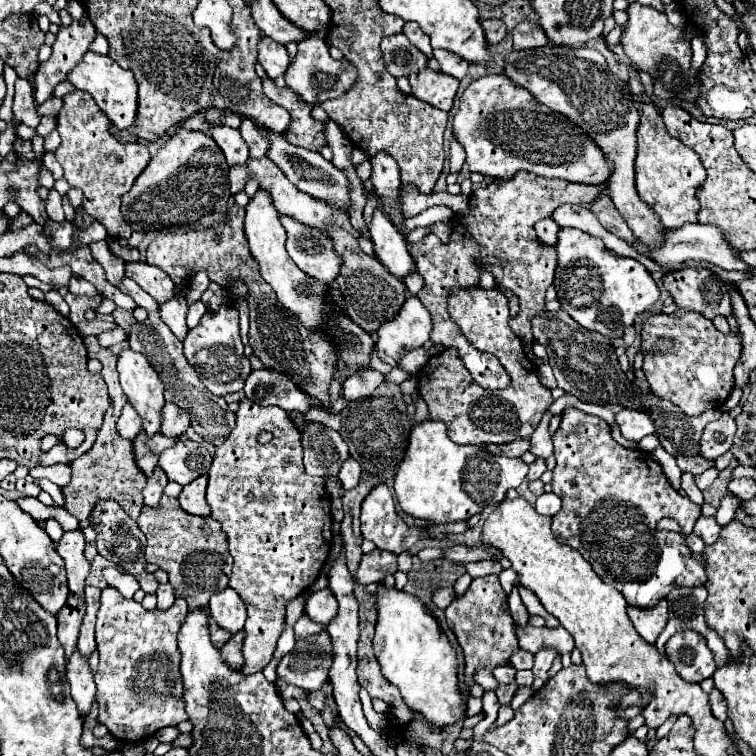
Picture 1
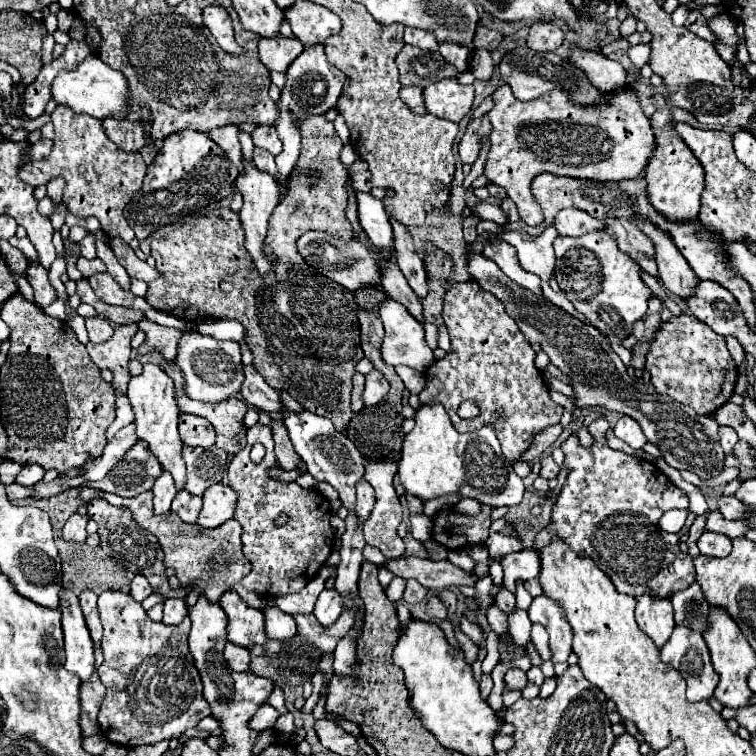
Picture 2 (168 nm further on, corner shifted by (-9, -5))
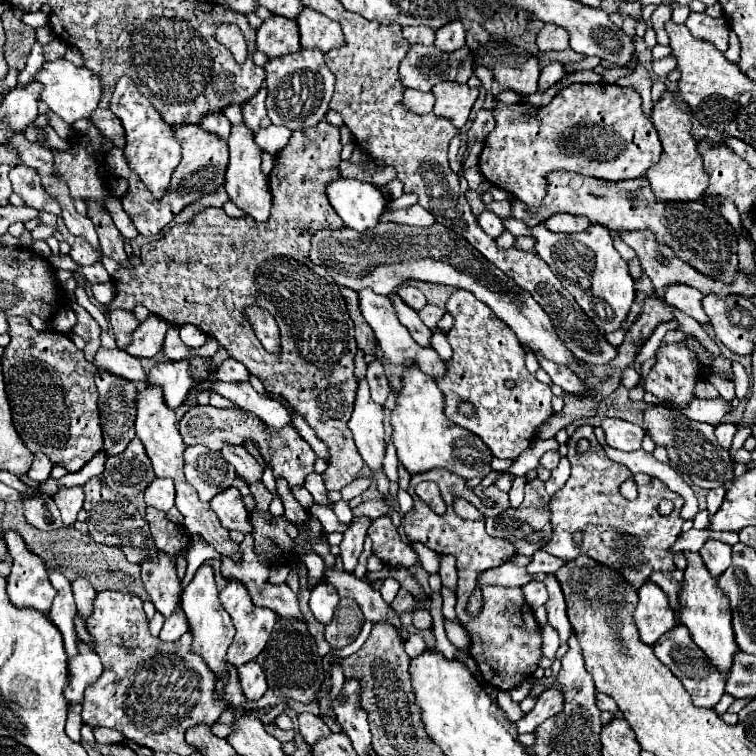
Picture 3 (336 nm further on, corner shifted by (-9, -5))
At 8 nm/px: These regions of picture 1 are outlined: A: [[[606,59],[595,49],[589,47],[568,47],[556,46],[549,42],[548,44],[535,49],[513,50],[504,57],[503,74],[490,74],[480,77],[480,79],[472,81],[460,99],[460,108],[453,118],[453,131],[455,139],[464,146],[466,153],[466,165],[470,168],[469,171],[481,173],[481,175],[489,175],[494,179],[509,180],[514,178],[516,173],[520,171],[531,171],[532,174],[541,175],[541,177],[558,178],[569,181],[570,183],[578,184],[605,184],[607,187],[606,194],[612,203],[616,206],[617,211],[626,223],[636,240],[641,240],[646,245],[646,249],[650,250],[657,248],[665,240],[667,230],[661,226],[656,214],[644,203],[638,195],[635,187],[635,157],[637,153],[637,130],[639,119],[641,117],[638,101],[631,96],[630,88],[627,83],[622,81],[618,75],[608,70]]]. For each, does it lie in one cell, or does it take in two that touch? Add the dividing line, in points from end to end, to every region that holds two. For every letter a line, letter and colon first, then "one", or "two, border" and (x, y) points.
A: two, border (503, 74), (555, 112), (565, 115), (590, 137), (612, 165), (605, 183)

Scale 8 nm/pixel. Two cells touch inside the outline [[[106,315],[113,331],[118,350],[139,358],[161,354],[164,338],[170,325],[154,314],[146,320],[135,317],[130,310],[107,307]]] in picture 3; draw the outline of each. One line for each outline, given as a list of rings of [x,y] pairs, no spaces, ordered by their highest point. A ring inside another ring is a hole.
[[[107,307],[106,315],[109,325],[113,331],[114,339],[118,344],[118,350],[124,351],[131,342],[132,334],[140,326],[141,319],[135,317],[135,313],[130,310]]]
[[[150,314],[146,320],[140,321],[140,326],[132,334],[131,342],[124,352],[139,358],[155,357],[161,354],[164,338],[170,325],[154,314]]]

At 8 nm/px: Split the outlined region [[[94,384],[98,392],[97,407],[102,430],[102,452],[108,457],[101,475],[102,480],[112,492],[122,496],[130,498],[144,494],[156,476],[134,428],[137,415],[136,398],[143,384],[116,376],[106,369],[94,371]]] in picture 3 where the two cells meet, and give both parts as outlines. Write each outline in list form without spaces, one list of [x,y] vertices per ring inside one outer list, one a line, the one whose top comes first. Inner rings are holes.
[[[106,369],[94,371],[94,384],[98,392],[97,407],[102,430],[102,452],[105,452],[107,457],[116,456],[125,452],[131,440],[136,438],[134,428],[137,415],[136,398],[143,384],[116,376]]]
[[[137,437],[131,440],[131,443],[125,449],[125,452],[108,457],[101,477],[103,482],[105,482],[105,485],[108,486],[112,492],[128,498],[144,494],[144,491],[151,481],[156,479],[149,457],[147,457],[147,454],[145,453],[141,440],[138,440]]]

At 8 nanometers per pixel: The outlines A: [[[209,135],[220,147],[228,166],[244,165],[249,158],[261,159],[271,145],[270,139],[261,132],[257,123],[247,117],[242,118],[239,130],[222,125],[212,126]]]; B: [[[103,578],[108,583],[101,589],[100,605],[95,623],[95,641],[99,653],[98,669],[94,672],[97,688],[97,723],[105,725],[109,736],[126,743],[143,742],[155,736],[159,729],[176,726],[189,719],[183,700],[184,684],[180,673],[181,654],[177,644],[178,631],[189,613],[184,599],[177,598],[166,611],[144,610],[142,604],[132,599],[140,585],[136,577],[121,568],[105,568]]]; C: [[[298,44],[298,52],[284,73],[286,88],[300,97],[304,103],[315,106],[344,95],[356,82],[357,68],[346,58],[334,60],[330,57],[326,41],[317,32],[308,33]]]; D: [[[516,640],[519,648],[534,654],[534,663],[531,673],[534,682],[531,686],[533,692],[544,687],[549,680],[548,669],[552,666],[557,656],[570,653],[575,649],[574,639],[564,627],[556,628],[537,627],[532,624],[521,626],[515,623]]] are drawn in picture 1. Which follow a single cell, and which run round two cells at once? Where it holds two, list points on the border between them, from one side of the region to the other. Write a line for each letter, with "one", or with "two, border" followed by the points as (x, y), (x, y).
A: two, border (239, 130), (241, 138), (247, 145), (249, 157)
B: two, border (108, 586), (114, 587), (126, 598), (131, 599)
C: one
D: two, border (534, 654), (542, 647), (553, 647), (560, 654)

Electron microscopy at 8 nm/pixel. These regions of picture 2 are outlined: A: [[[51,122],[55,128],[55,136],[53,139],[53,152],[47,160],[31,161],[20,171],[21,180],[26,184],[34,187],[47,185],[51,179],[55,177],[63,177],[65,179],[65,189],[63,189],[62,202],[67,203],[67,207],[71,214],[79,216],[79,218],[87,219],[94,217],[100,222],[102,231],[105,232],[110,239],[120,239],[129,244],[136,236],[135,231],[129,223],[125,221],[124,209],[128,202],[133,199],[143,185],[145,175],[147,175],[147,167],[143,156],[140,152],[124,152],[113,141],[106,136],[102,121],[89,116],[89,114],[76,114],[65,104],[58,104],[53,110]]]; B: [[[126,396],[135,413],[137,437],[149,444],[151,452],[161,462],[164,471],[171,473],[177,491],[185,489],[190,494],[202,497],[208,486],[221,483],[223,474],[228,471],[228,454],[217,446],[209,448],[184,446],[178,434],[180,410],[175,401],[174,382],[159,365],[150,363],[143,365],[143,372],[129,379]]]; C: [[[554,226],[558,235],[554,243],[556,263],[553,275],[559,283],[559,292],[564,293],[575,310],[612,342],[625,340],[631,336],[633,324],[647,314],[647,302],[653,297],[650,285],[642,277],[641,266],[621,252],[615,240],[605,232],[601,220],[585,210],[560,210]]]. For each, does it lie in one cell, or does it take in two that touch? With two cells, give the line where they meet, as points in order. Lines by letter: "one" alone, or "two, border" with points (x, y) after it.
A: one
B: two, border (183, 444), (181, 457), (185, 465), (184, 488)
C: two, border (603, 229), (590, 231), (579, 236), (558, 235)

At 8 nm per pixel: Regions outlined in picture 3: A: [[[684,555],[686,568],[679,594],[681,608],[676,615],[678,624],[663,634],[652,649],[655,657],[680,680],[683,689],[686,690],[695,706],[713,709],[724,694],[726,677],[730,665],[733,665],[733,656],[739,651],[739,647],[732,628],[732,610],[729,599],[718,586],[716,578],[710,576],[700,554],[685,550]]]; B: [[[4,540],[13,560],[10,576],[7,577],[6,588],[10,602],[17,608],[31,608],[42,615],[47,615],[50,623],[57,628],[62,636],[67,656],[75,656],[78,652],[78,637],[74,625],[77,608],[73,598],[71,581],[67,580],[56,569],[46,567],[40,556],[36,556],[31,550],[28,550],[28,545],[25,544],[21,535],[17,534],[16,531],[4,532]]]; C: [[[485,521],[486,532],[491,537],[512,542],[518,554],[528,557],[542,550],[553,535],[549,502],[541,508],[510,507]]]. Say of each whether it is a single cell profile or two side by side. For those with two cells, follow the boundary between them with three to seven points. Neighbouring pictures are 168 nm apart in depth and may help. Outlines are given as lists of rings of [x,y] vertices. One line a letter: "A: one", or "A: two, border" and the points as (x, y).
A: two, border (678, 623), (688, 629), (691, 639), (726, 676)
B: two, border (48, 567), (46, 575), (48, 582), (55, 592), (47, 614)
C: one

